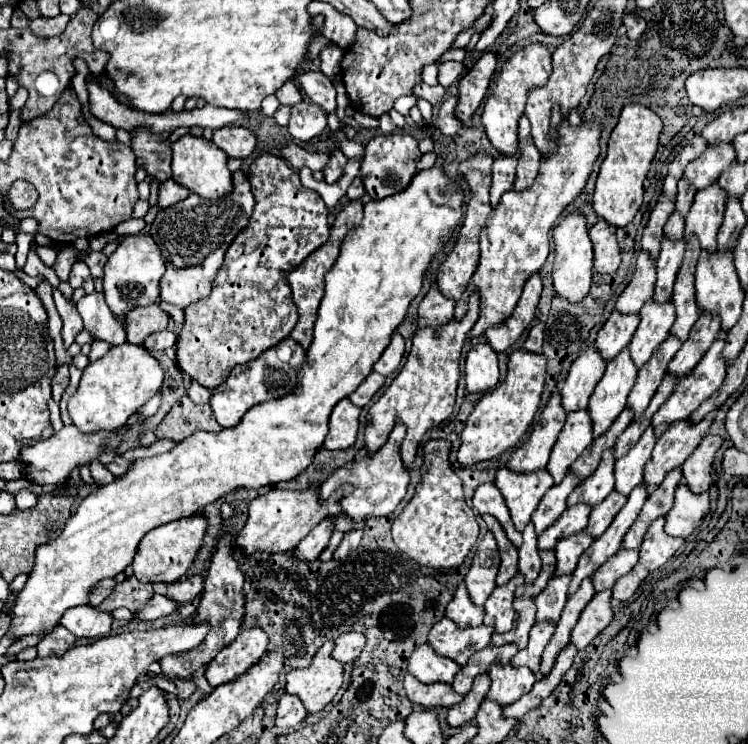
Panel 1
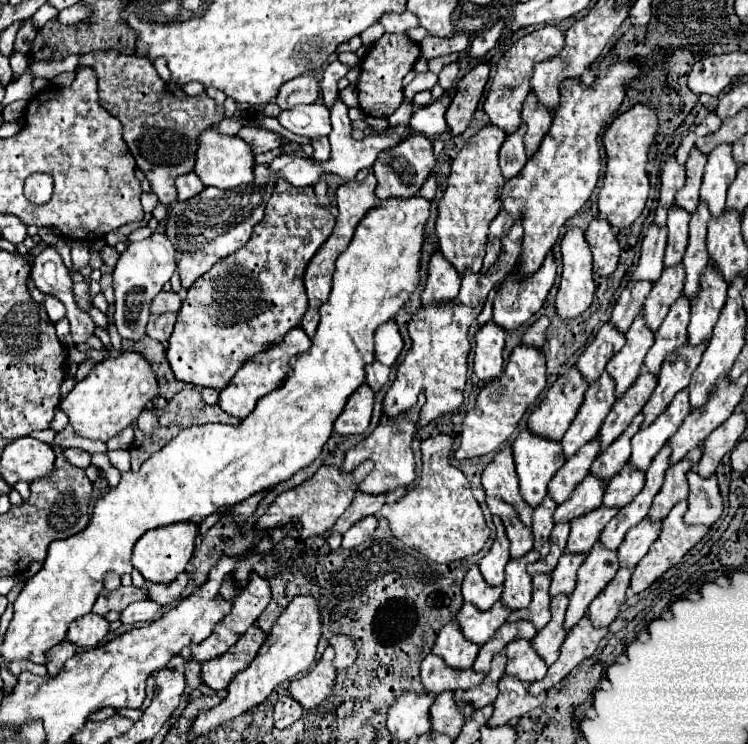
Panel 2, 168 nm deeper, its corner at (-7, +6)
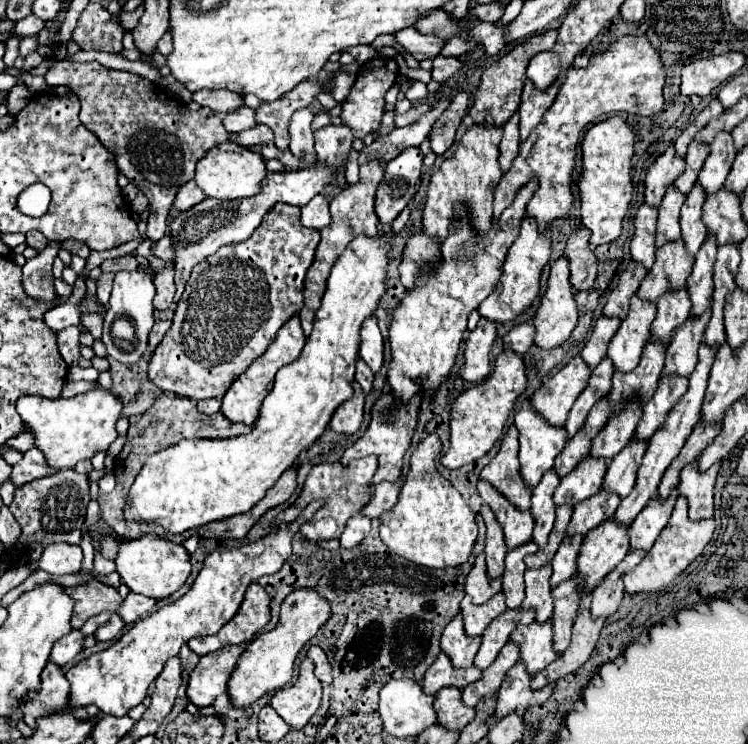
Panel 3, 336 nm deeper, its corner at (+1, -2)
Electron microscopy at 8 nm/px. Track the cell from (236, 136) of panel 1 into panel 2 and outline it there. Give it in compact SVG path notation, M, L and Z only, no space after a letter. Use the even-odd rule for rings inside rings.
M240 127L240 131L236 133L240 139L244 139L254 153L266 153L270 149L276 149L280 147L282 139L268 131L268 129L262 129L262 127Z

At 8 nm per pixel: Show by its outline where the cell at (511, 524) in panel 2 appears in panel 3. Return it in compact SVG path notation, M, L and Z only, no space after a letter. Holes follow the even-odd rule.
M484 479L478 481L478 491L482 501L490 505L498 523L502 525L508 549L528 543L530 531L534 529L534 517L530 511L518 511L518 507L514 507L508 499L502 499L502 495L498 495L498 491L494 491L494 487L490 487L490 483Z

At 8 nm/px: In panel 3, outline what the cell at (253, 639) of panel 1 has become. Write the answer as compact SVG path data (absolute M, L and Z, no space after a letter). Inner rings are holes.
M228 645L200 657L200 663L190 673L186 695L196 707L208 707L220 693L226 691L228 679L242 655L242 645Z

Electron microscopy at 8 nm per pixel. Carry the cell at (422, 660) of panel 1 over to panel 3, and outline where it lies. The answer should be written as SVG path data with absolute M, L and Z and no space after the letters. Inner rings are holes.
M456 615L450 625L446 625L442 633L442 651L452 659L456 667L470 667L474 663L474 657L480 649L482 639L480 637L470 637L464 631L462 615Z

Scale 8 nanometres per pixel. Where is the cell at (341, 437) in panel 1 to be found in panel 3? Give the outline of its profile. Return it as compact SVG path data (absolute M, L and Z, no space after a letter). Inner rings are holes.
M352 381L352 389L354 389L354 395L348 401L344 401L334 411L334 415L330 419L330 429L336 433L352 435L360 429L362 407L364 407L364 391L362 391L362 387L358 387L356 381Z

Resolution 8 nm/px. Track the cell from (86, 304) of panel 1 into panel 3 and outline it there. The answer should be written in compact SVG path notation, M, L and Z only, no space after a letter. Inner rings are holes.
M102 273L102 277L96 281L98 283L98 299L102 301L102 305L108 305L112 281L114 281L114 273Z

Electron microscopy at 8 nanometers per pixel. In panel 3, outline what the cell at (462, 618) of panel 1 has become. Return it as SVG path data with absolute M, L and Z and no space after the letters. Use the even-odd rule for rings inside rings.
M480 553L476 557L476 563L474 563L472 571L466 577L466 593L472 597L472 603L482 605L500 591L502 591L502 577L498 577L498 579L488 577L484 553Z

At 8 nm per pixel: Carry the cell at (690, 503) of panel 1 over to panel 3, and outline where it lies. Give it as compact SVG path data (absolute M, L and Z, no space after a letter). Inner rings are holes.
M698 461L686 465L680 475L678 489L686 495L690 505L690 519L708 519L714 515L714 483L720 463L712 465L708 471L698 471Z

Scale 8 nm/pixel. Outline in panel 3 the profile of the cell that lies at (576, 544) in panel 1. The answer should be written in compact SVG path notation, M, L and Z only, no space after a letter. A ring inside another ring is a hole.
M598 491L598 495L578 503L578 507L574 507L570 525L568 525L568 535L586 535L590 529L598 527L604 519L612 517L616 507L620 505L622 499L618 499L618 495L610 495L610 491Z

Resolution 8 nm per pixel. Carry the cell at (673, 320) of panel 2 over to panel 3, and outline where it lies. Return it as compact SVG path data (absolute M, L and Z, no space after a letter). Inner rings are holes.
M686 287L670 291L670 295L662 295L656 305L658 313L652 323L652 337L670 341L674 331L690 317L690 297L686 295Z

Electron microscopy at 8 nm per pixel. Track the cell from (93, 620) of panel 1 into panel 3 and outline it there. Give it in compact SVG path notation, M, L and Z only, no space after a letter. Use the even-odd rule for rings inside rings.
M72 629L68 635L64 635L62 639L58 639L54 643L52 653L50 653L50 661L58 667L68 665L82 651L82 639L84 639L84 635L78 629Z

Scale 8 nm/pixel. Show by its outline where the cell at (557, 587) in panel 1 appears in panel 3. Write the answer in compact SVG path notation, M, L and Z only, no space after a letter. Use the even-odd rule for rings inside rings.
M566 535L564 541L560 543L554 559L552 559L552 587L556 587L560 581L570 579L570 575L574 577L574 571L578 569L578 551L582 547L582 535Z

